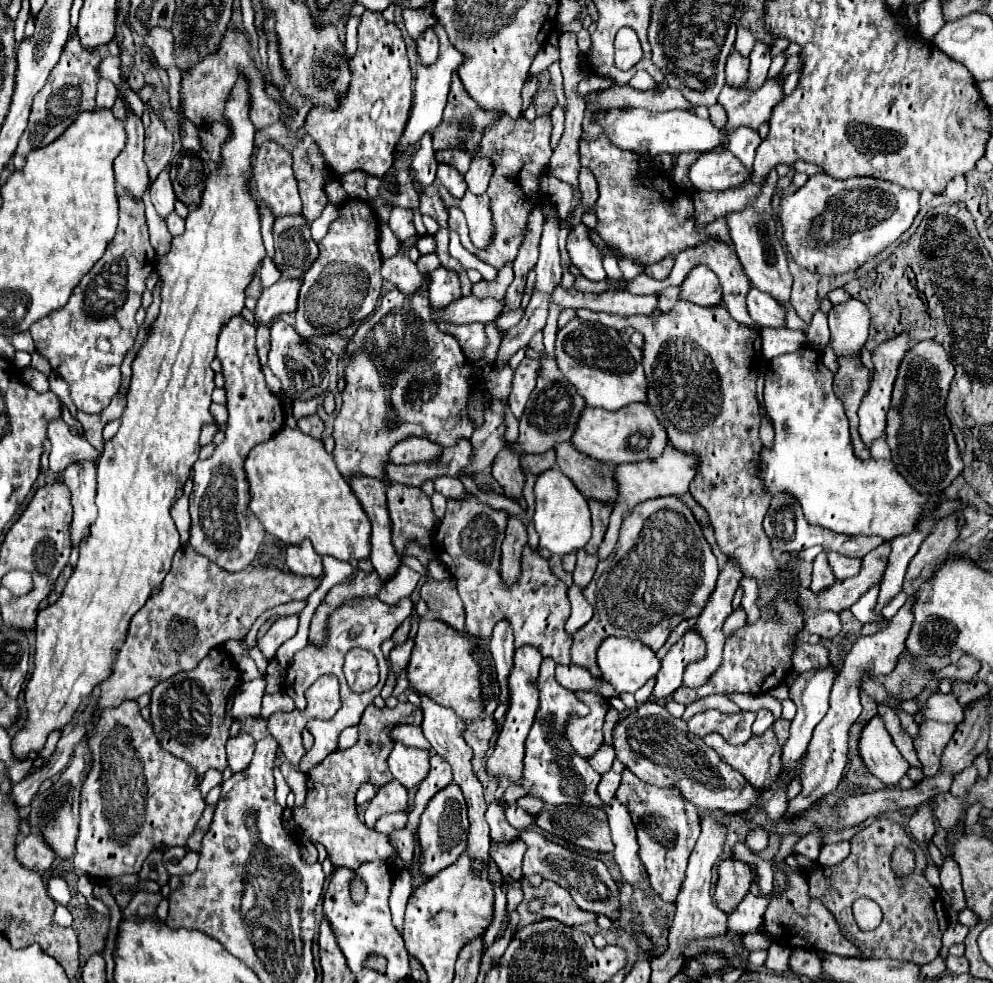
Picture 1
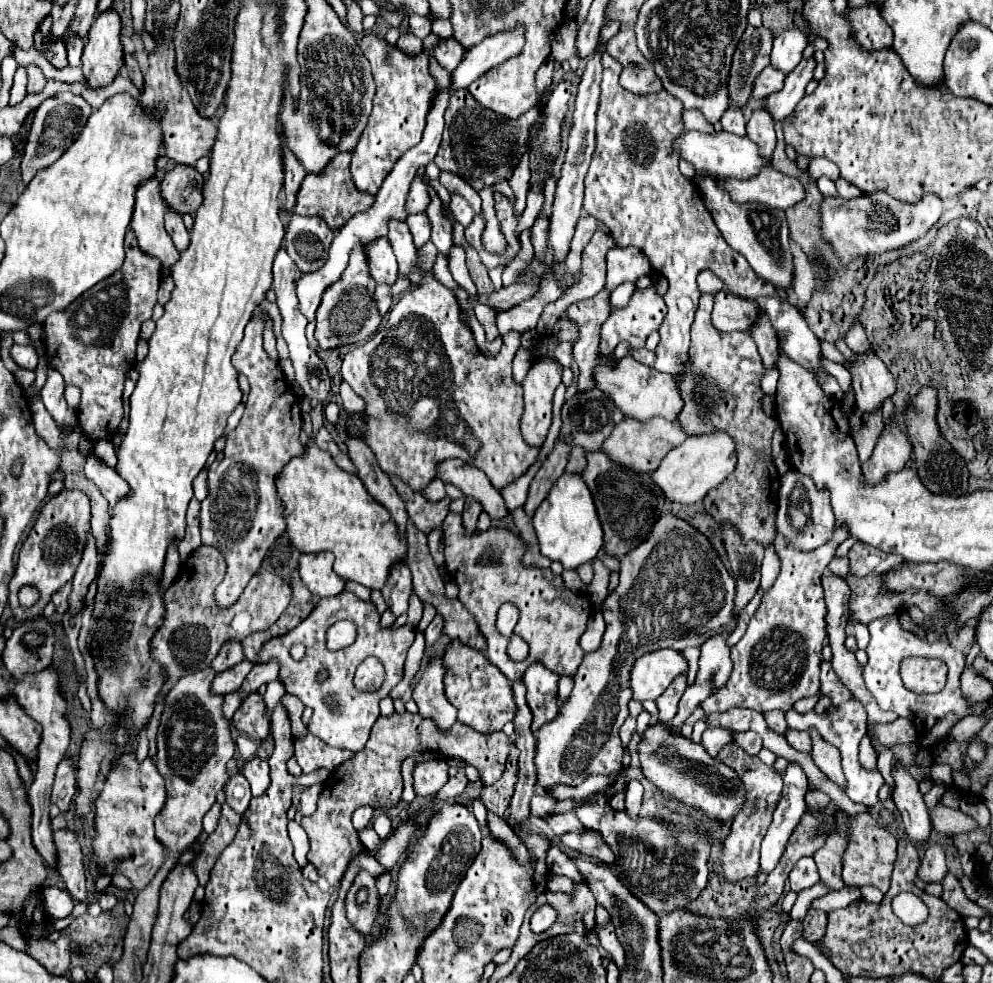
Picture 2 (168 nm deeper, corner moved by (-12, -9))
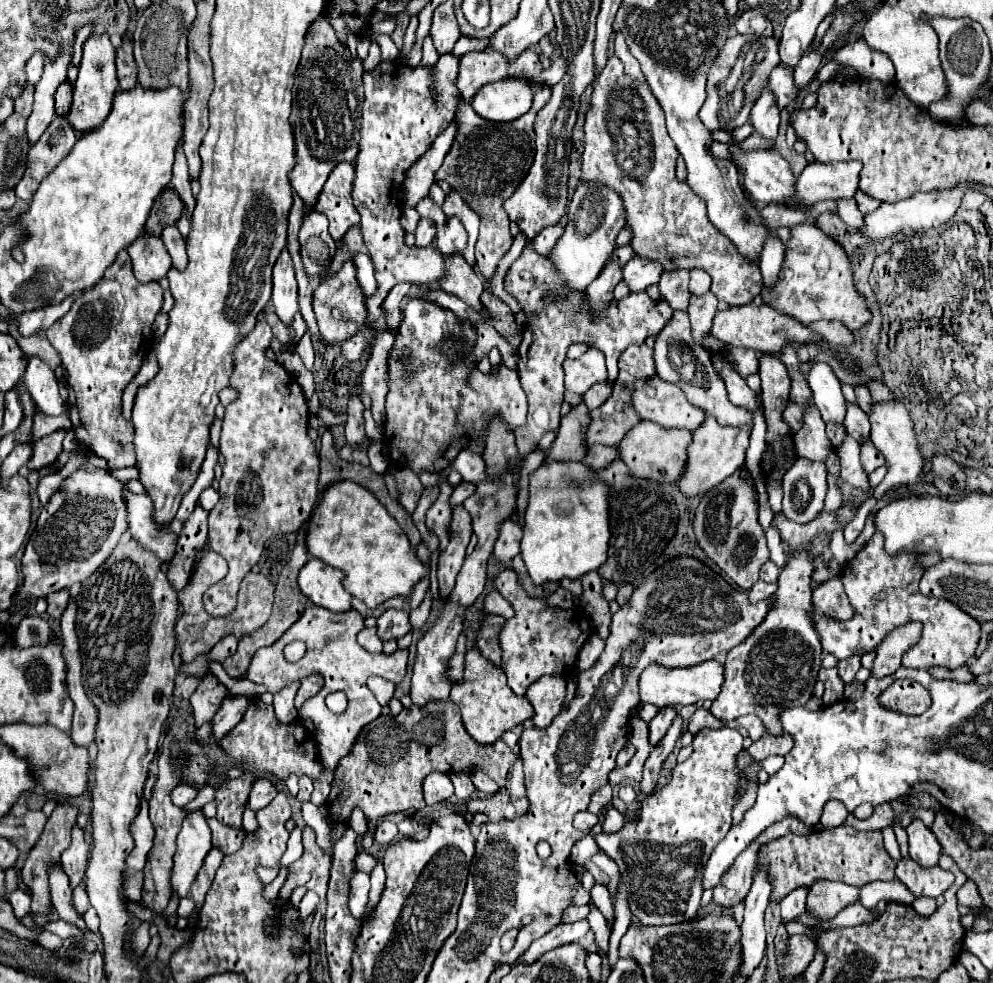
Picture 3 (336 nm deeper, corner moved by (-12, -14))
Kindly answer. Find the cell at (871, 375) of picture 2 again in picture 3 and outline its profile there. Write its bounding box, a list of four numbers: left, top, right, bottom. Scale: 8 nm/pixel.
[844,400,924,544]

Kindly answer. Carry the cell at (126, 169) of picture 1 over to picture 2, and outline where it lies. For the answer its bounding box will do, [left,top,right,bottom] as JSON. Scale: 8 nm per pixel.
[130,175,180,269]

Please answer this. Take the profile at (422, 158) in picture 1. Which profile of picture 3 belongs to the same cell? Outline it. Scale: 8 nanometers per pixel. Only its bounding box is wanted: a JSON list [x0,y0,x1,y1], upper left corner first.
[438,254,484,312]

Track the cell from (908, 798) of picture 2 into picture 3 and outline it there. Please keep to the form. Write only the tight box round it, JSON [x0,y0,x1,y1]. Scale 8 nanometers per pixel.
[906,820,942,868]

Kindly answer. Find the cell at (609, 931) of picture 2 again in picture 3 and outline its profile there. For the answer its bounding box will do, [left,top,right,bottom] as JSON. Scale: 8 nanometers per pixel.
[590,882,614,920]

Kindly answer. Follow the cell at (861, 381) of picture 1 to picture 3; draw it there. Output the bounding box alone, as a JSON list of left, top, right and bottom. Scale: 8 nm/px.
[860,442,884,474]

